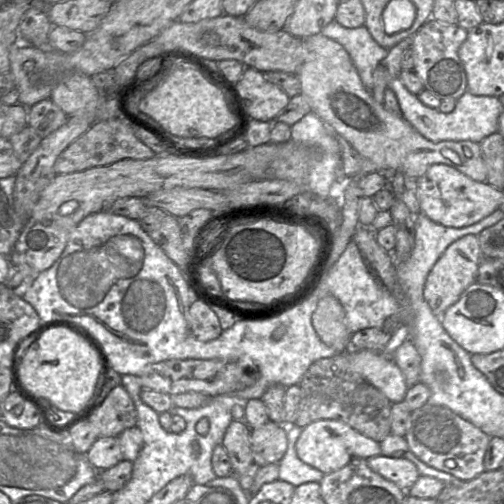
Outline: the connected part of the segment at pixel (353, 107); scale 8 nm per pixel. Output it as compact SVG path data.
M322 34L303 38L303 41L307 49L307 59L295 74L301 84L301 94L308 98L312 112L337 135L345 138L362 157L361 175L372 172L402 172L411 178L418 179L431 165L445 164L472 180L486 182L487 169L479 143L469 140L432 142L426 139L403 116L389 111L374 99L371 92L362 83L349 54L341 44Z

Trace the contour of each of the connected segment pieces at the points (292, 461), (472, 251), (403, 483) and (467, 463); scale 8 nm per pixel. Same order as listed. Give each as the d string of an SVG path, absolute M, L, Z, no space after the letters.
M286 425L287 450L279 462L278 480L285 481L294 487L308 482L320 483L324 474L301 461L295 450L296 442L303 428L296 425Z
M476 235L463 236L447 247L429 272L424 285L424 298L435 316L441 317L458 301L462 293L476 282L481 261L482 253Z
M379 455L368 458L367 464L371 470L403 491L409 490L420 476L415 464L407 459Z
M426 403L414 410L404 438L423 463L461 481L470 481L485 471L484 456L491 437L449 408Z

